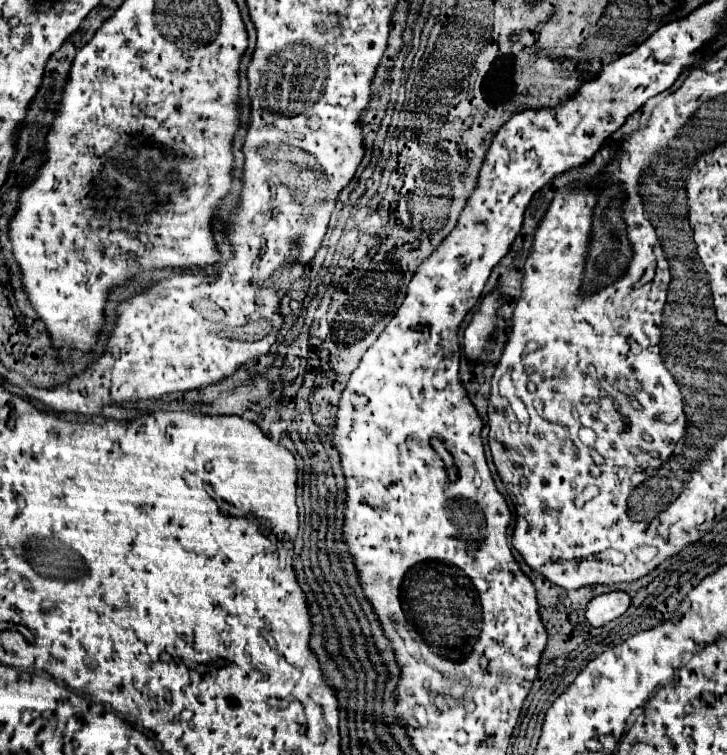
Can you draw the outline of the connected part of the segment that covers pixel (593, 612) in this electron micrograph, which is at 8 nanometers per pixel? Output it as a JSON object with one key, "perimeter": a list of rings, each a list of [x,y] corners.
{"perimeter":[[[609,592],[595,596],[585,612],[585,618],[591,626],[605,626],[607,622],[615,620],[617,616],[625,614],[625,610],[631,606],[631,596],[627,592]]]}

